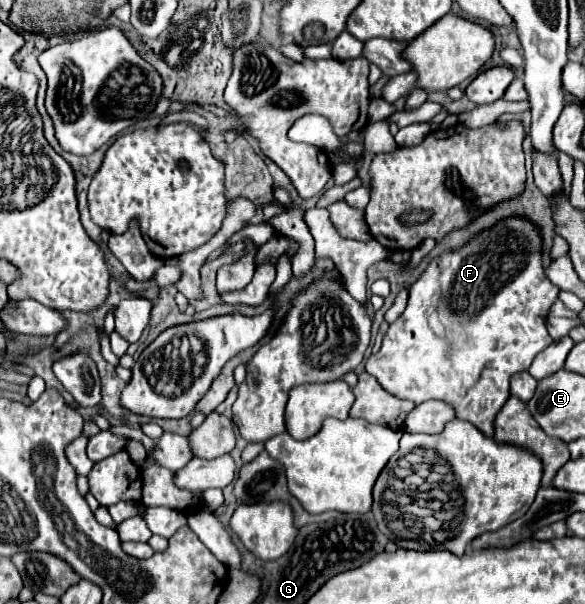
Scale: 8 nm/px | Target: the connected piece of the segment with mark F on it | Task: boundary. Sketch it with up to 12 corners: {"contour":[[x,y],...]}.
{"contour":[[541,229],[443,251],[367,359],[493,437],[553,343]]}

